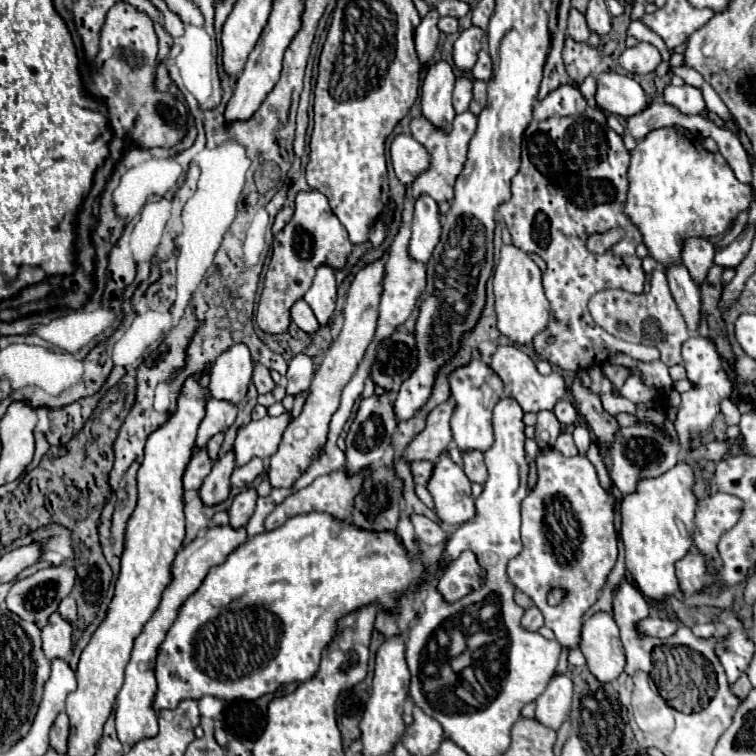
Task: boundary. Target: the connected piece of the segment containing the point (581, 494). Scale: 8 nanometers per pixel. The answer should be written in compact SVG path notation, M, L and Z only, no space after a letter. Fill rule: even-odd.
M556 448L540 450L536 456L538 480L528 496L522 500L522 552L508 562L508 576L516 588L526 592L534 606L542 612L544 624L552 628L556 640L562 646L576 648L580 640L582 616L598 600L602 586L606 584L608 574L612 572L618 558L618 534L614 526L614 508L616 496L612 490L604 490L598 482L596 468L586 456L564 456ZM550 588L564 588L568 594L560 606L548 606L546 596Z

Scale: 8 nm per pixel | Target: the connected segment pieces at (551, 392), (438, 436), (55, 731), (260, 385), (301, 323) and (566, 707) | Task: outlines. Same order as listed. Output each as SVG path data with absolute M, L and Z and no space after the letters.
M500 344L498 350L494 352L492 360L490 360L492 370L502 378L504 382L504 396L512 396L518 400L518 404L522 406L524 412L540 412L540 410L552 410L554 404L566 394L566 386L564 380L558 372L552 372L550 376L542 376L534 362L516 346L512 344Z
M452 400L436 406L426 416L426 426L420 434L414 436L414 440L404 448L402 458L410 464L416 460L430 460L436 462L436 458L448 448L452 440L450 430L450 416L452 416Z
M60 712L50 728L50 744L56 746L56 750L60 750L62 754L66 754L66 740L68 740L68 716L66 712Z
M258 362L254 364L252 382L254 382L254 386L256 386L258 394L266 394L268 390L272 390L272 388L274 388L274 382L272 382L272 378L270 378L268 368L266 368L266 366L262 366L262 364L258 364Z
M300 298L300 300L296 300L296 302L292 304L290 316L292 316L292 322L294 322L298 328L302 328L304 332L308 332L308 334L316 332L318 326L320 326L318 320L316 320L316 316L312 314L312 308L308 306L308 302L306 302L304 298Z
M554 674L546 690L536 698L536 720L558 730L570 714L572 680L564 674Z

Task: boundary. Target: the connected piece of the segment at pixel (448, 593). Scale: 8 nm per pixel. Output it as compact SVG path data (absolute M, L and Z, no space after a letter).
M466 550L456 560L448 562L444 574L438 578L438 592L446 602L456 602L472 590L480 590L484 576L486 570L478 564L476 554L472 550Z

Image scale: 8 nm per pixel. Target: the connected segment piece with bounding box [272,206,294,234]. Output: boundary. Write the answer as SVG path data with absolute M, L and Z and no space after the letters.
M284 206L278 214L276 214L276 218L274 218L274 224L272 224L272 232L276 234L276 232L280 232L288 222L290 222L290 218L292 218L292 214L294 214L294 210L290 208L290 206Z

